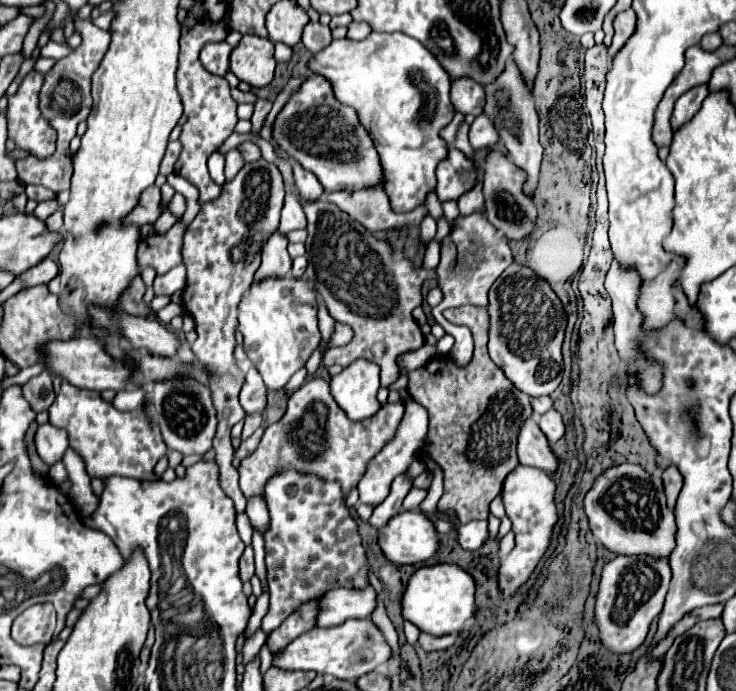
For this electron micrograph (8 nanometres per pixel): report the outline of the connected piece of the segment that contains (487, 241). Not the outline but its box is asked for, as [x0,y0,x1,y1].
[433,211,513,365]

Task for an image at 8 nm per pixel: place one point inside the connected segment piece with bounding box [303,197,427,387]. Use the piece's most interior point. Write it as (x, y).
(364, 285)

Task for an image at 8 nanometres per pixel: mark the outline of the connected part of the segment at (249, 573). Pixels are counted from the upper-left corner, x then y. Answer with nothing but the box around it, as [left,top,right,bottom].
[239,545,255,583]

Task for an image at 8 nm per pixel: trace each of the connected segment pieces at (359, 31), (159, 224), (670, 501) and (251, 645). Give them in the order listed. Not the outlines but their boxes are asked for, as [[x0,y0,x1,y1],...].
[[347,23,371,39],[153,209,177,234],[663,465,683,509],[243,629,267,663]]

